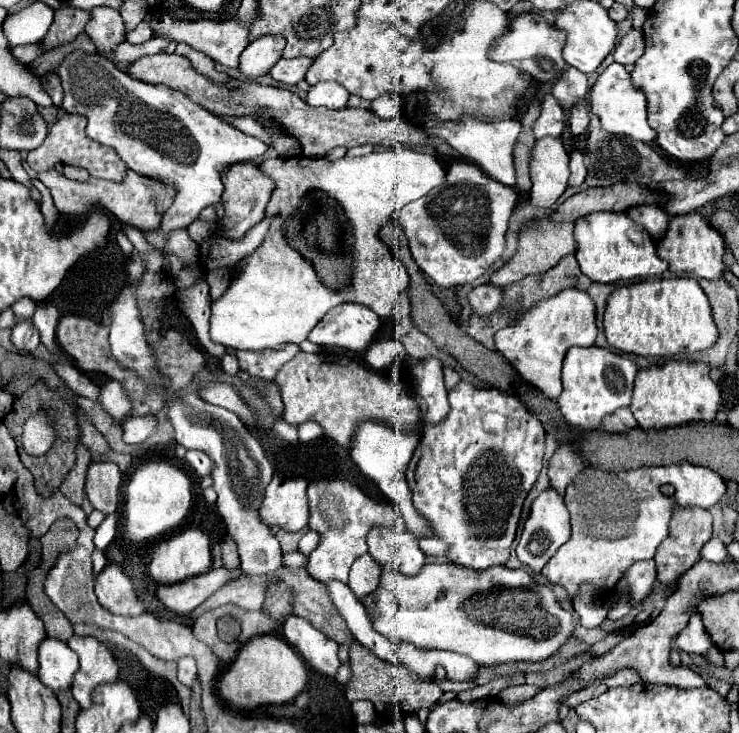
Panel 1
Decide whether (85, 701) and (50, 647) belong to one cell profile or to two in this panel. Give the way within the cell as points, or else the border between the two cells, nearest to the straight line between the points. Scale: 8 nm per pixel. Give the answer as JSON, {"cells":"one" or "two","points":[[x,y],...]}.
{"cells":"two","points":[[67,643],[69,648],[74,650],[79,657],[79,667],[73,676],[73,683],[70,689]]}

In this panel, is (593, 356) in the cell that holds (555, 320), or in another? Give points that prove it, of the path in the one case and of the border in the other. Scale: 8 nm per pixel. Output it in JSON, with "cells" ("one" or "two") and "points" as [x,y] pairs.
{"cells":"two","points":[[556,401],[562,392],[562,363],[567,350],[573,346],[589,347],[595,345]]}

